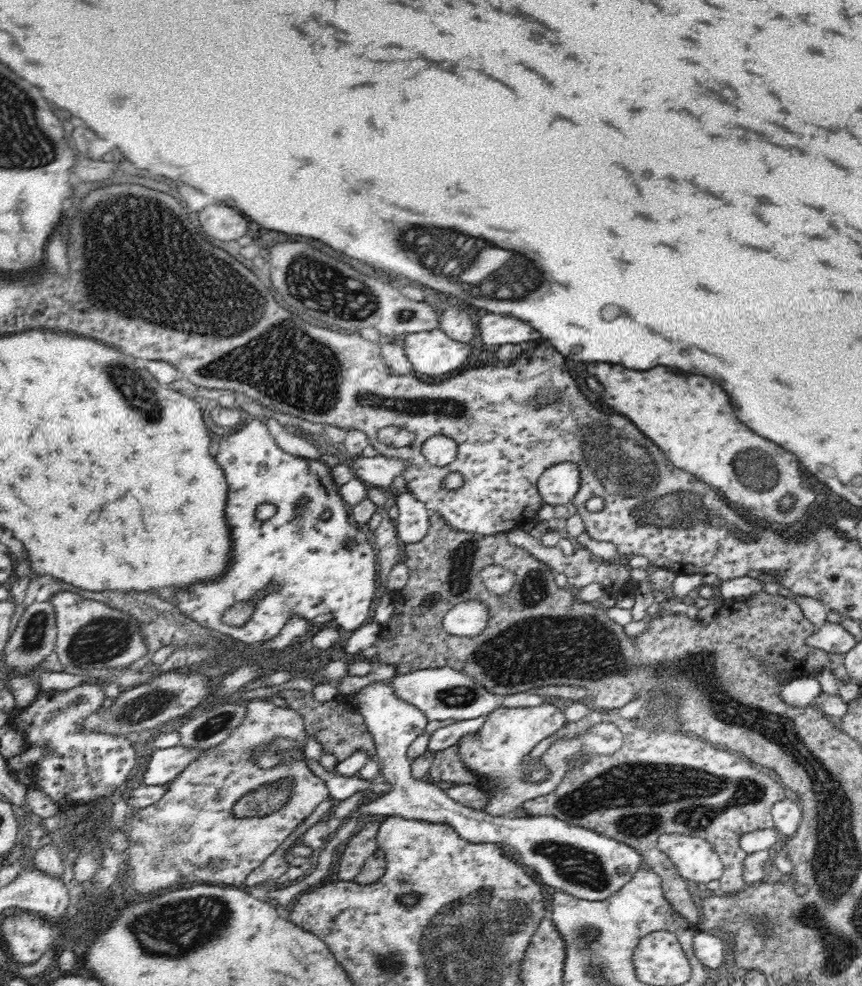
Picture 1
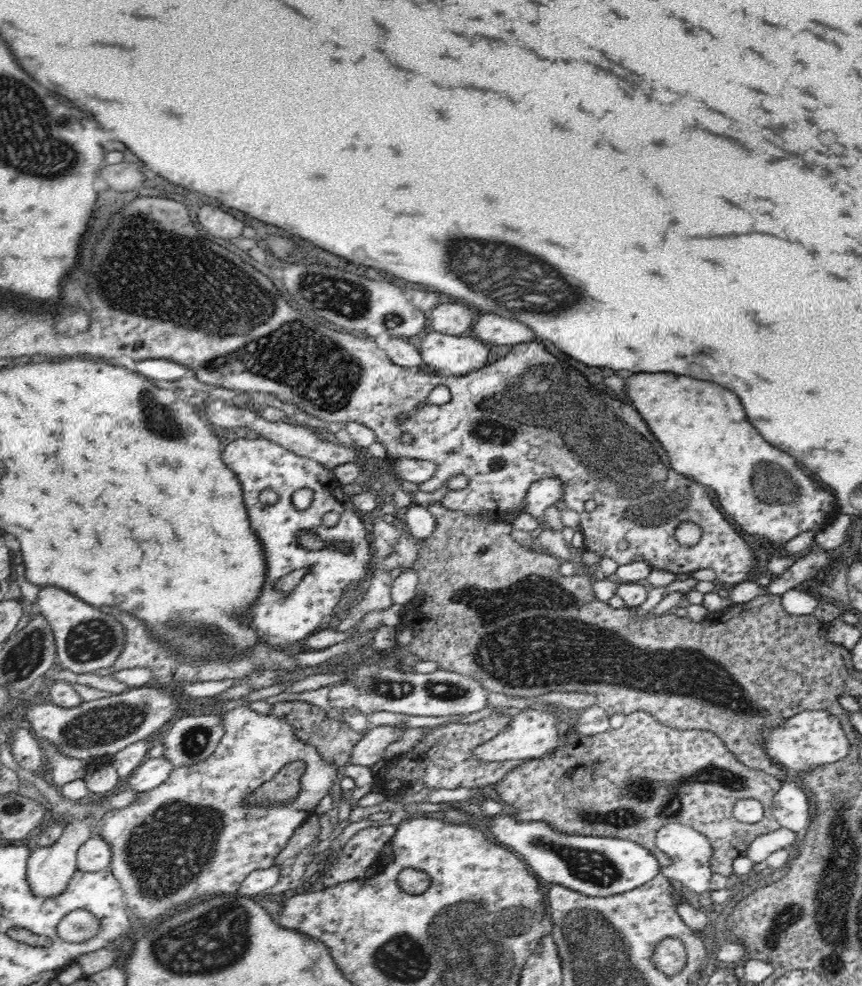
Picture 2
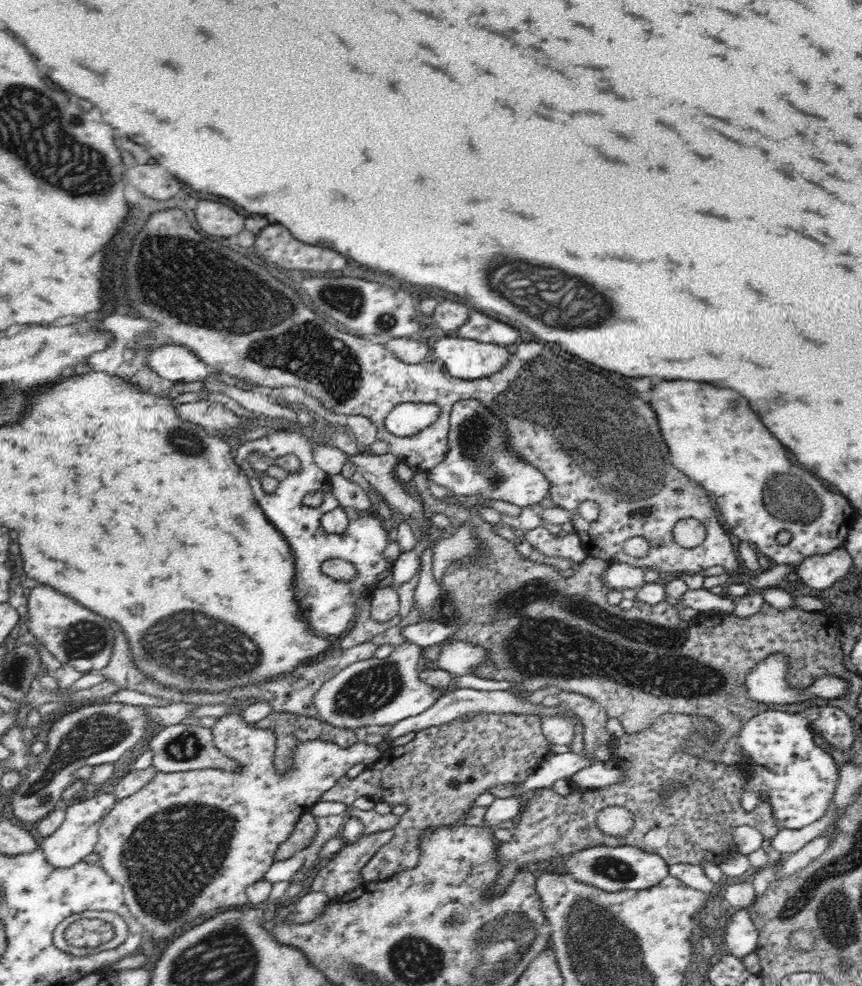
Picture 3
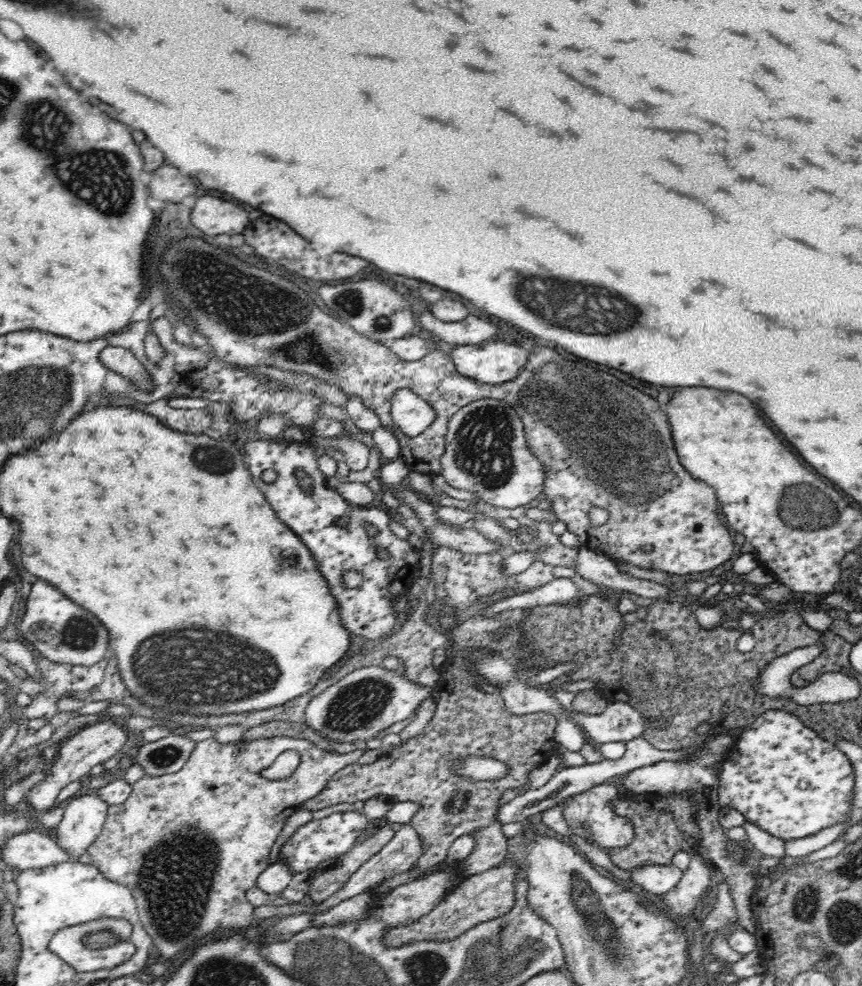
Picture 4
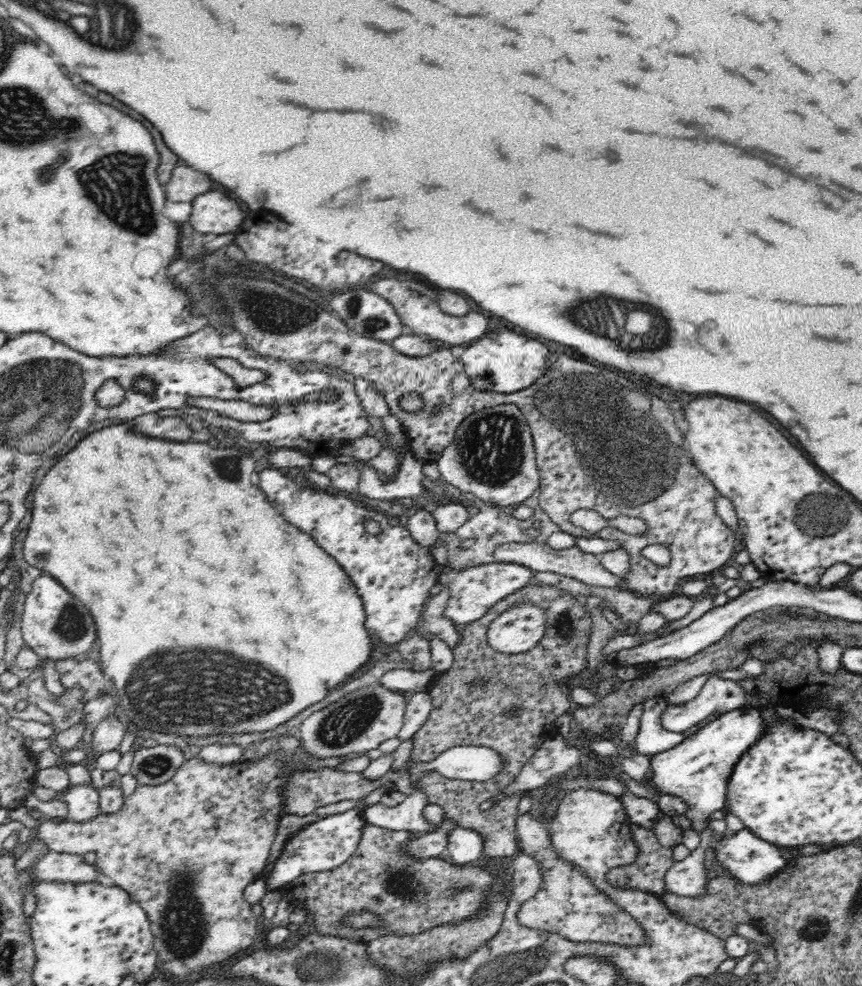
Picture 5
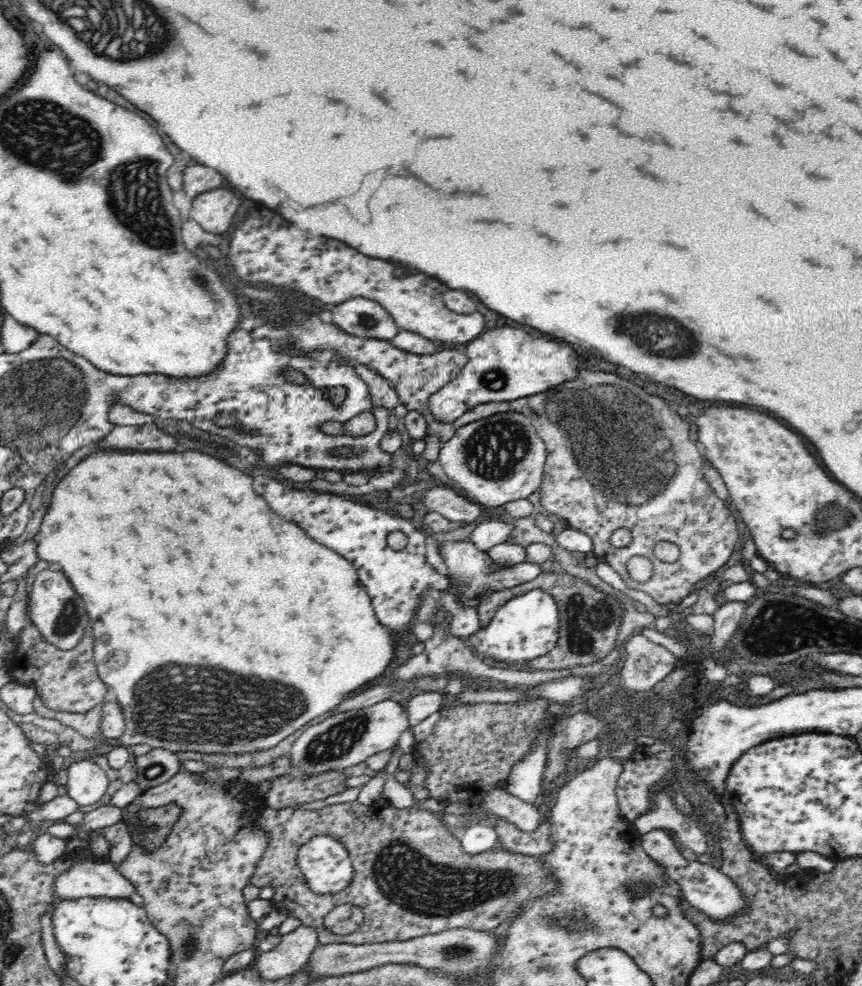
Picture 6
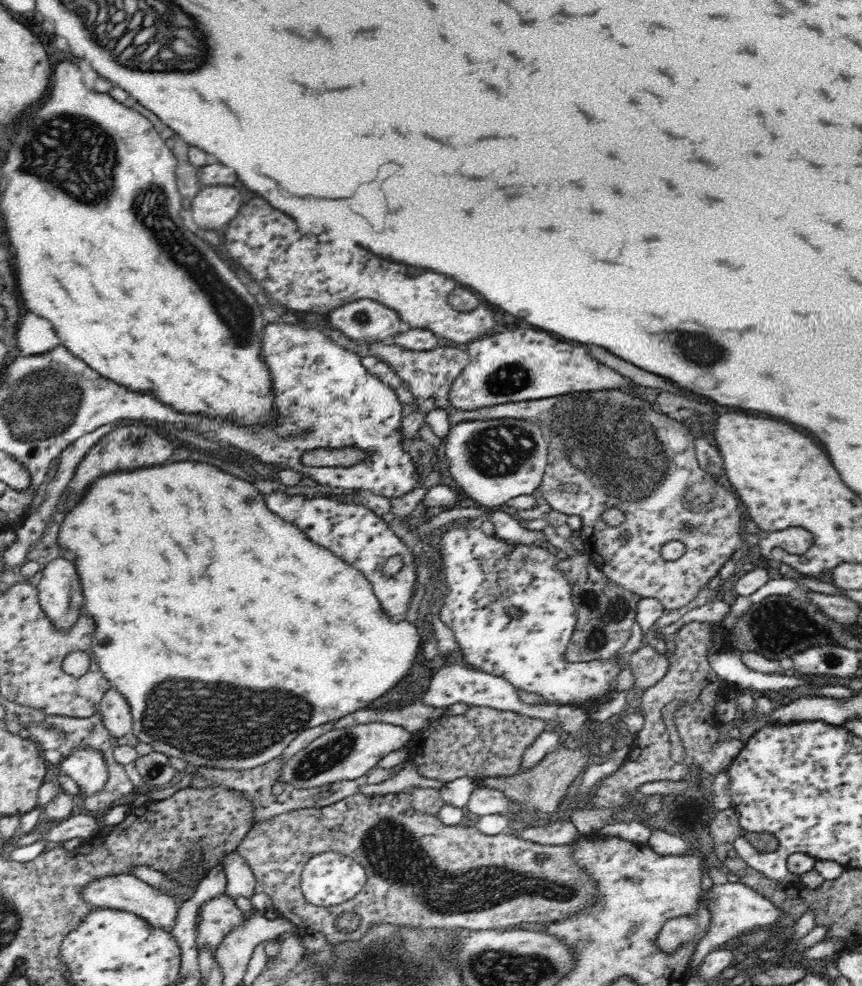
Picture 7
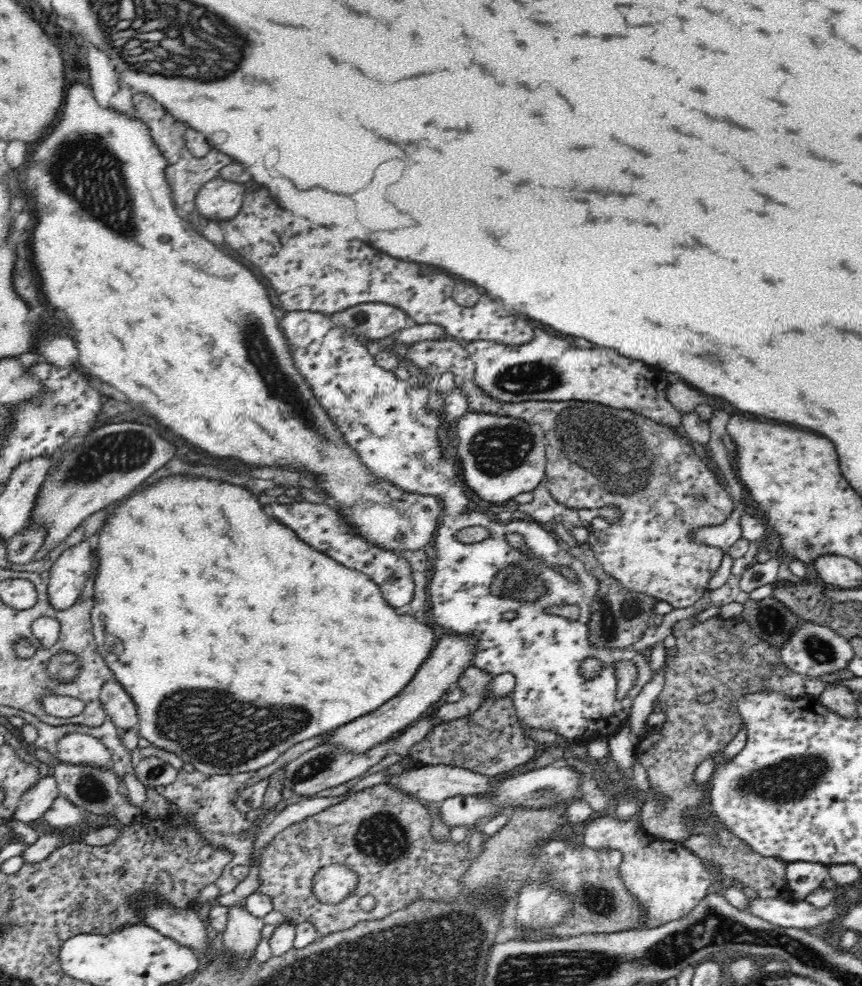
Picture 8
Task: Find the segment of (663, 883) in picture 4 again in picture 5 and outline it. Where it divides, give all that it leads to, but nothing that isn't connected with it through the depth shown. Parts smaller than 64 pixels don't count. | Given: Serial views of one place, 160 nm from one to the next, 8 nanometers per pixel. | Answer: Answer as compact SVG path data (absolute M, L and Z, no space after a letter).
M714 822L701 836L702 842L682 861L673 861L664 874L664 892L680 896L698 896L705 888L706 870L704 870L704 853L709 842L710 833L721 829L722 824Z

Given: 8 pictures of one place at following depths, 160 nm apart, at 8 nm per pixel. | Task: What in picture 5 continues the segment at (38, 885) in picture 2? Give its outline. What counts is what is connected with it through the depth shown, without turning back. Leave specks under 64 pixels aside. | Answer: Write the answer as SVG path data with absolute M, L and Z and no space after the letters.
M90 785L70 786L62 800L68 809L67 820L81 823L101 814L98 792Z

